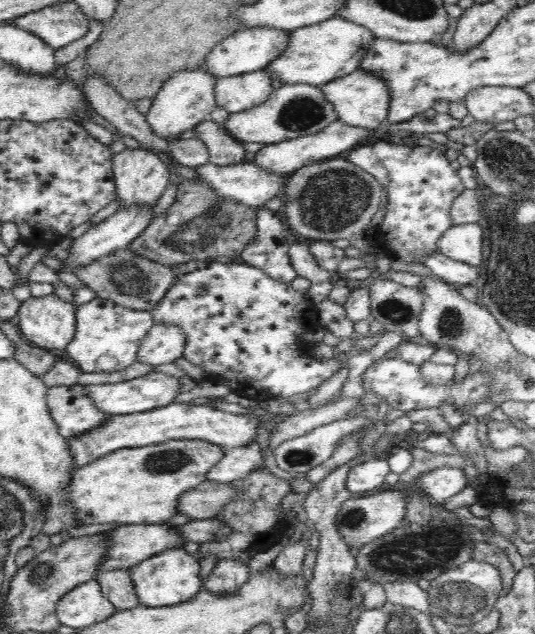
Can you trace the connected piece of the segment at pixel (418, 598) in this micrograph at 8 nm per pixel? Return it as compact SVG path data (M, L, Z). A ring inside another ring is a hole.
M387 582L384 585L386 599L391 603L403 607L417 609L423 613L430 613L430 599L427 590L419 588L416 583L409 582Z

